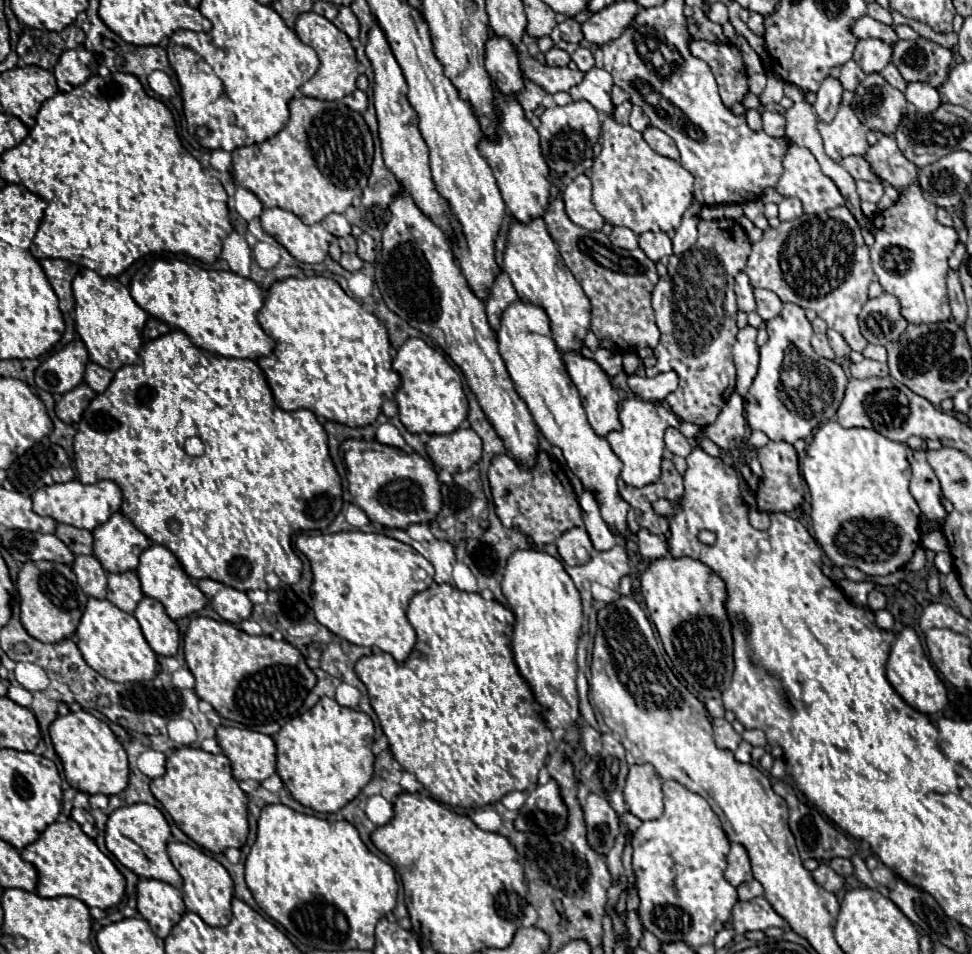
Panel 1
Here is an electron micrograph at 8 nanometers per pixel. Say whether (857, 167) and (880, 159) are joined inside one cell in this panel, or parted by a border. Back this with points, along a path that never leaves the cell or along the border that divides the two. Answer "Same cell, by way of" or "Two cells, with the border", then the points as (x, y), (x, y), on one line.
Two cells, with the border (864, 157), (871, 164), (872, 170), (880, 178), (882, 178), (882, 180), (885, 180), (886, 185)

